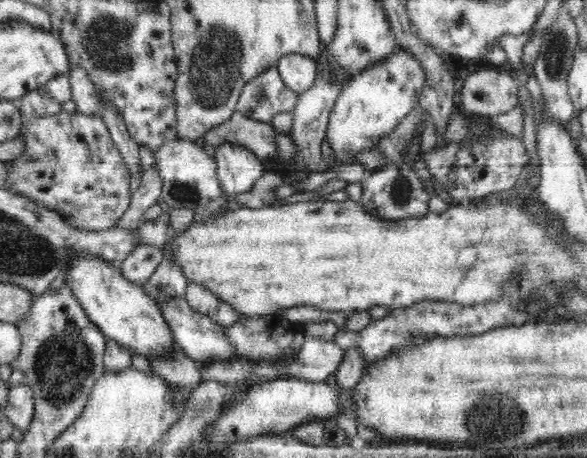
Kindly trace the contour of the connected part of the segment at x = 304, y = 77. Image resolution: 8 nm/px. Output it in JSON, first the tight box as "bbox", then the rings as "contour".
{"bbox":[278,55,317,94],"contour":[[[286,55],[278,61],[282,80],[296,94],[303,94],[317,78],[317,61],[304,55]]]}

